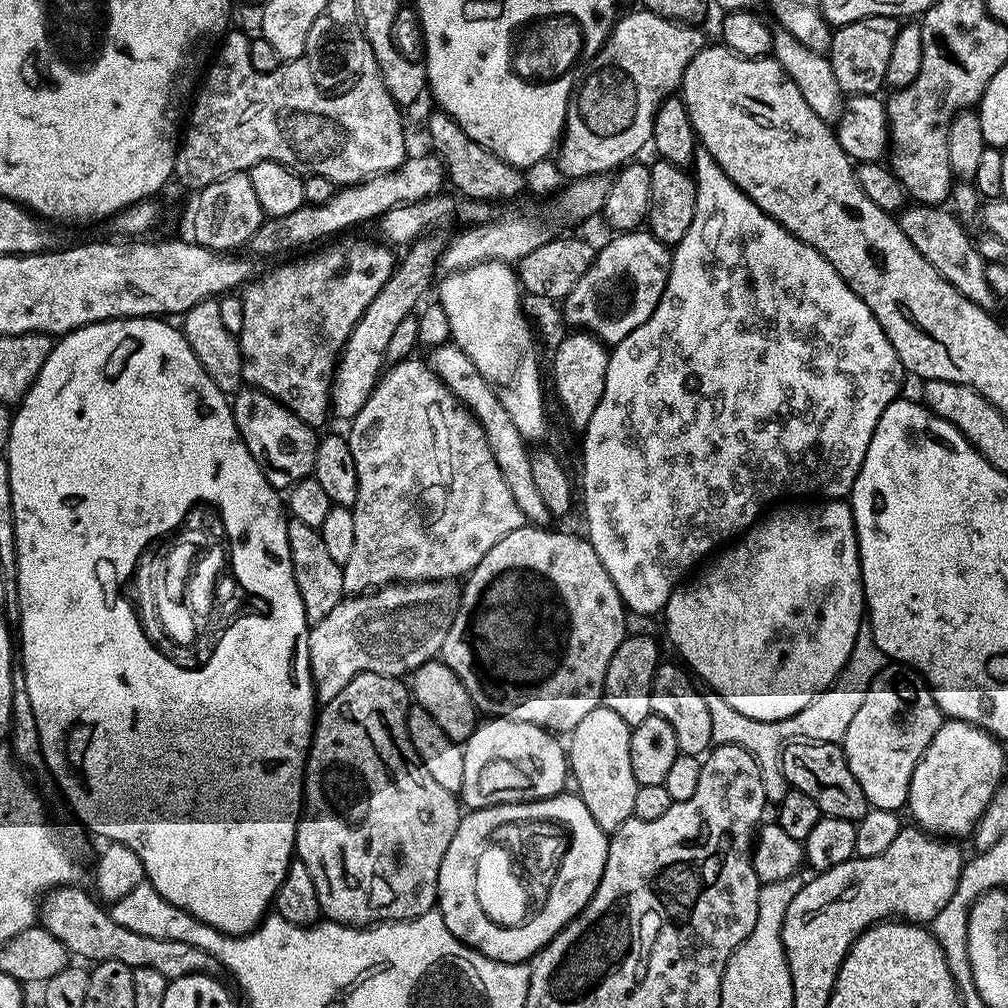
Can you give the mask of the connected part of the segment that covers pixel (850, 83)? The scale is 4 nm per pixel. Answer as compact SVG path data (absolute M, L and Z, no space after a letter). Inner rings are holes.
M867 16L858 22L839 25L832 33L832 44L827 58L838 78L838 86L845 94L867 96L879 93L885 87L886 65L890 62L890 50L894 50L894 38L901 25L894 16Z

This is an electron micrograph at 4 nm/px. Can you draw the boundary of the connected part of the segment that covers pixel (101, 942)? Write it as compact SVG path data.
M61 884L59 888L51 888L44 893L38 909L39 927L50 930L50 934L54 934L54 938L58 938L58 942L62 942L73 957L81 956L76 958L91 962L117 960L131 969L158 970L158 974L170 982L183 976L208 974L217 967L214 957L206 954L206 950L198 950L198 946L190 946L190 942L146 938L146 934L137 934L134 930L126 930L126 926L118 926L111 911L94 898L91 891L88 893L80 887L76 884Z

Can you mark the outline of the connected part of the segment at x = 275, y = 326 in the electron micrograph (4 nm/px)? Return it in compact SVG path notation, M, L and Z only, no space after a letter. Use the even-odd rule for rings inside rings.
M344 238L337 239L337 244L332 244L329 248L324 248L321 252L314 253L313 256L304 256L301 260L294 261L293 264L280 264L277 268L270 269L265 276L257 275L255 279L243 285L242 288L242 330L238 337L240 358L242 360L241 381L249 388L257 388L266 394L270 394L278 402L282 402L282 406L286 406L291 412L298 414L298 418L302 418L302 422L306 422L311 428L315 429L319 429L321 427L320 423L326 418L329 419L330 416L332 378L336 370L336 362L340 351L344 349L344 343L350 338L358 318L362 318L366 306L370 306L370 302L374 302L378 292L386 286L386 282L391 278L398 263L397 257L392 257L393 249L383 242L377 242L375 239L373 239L374 241L342 239Z

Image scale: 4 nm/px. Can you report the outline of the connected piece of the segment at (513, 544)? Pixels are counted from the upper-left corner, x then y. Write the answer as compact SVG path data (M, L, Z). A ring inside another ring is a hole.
M525 526L514 530L514 534L506 534L506 538L502 538L498 546L493 546L490 554L486 554L486 558L482 558L482 562L478 562L478 566L468 573L462 584L460 607L452 618L450 634L446 634L440 656L444 664L450 666L454 674L458 674L462 686L466 686L470 698L481 713L489 717L514 718L514 722L530 722L539 728L548 729L553 734L568 734L574 726L578 726L578 722L582 722L582 718L586 718L586 714L590 714L590 710L601 707L606 666L610 666L614 650L618 650L626 635L626 609L624 599L614 586L604 561L598 558L592 541L583 535L580 537L572 532L551 532L552 530L548 526Z

